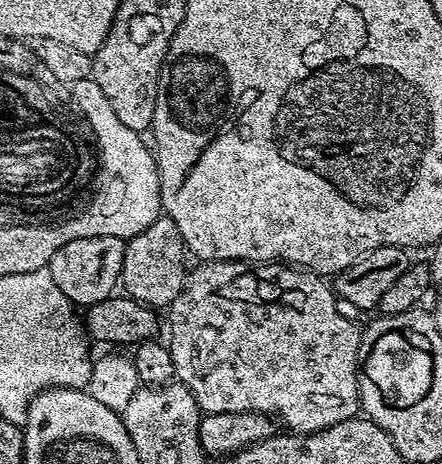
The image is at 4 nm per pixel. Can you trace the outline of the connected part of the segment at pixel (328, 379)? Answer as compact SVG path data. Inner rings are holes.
M210 260L208 262L201 262L196 265L198 268L188 273L185 277L185 284L182 287L181 293L173 301L172 304L167 308L169 313L169 324L167 320L167 332L169 328L169 340L167 339L167 347L171 354L171 362L173 363L173 374L174 377L180 383L187 386L187 390L191 390L191 394L195 398L198 408L201 409L202 413L205 414L239 414L240 412L262 412L268 416L276 418L282 425L285 424L290 433L293 434L304 434L307 432L318 432L324 428L330 428L335 426L339 422L344 420L354 419L359 412L359 401L361 399L361 391L359 390L359 382L357 381L357 373L359 371L359 346L361 345L361 334L362 329L358 327L356 323L347 318L343 318L343 314L339 314L337 309L338 297L335 295L332 287L318 273L311 272L308 270L302 270L296 266L290 266L284 262L249 262L244 261L227 261L227 260Z

